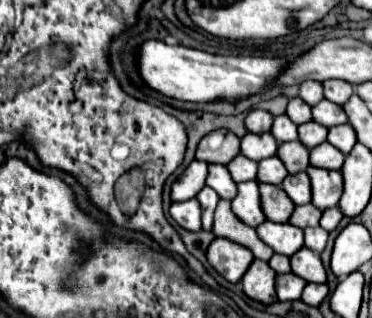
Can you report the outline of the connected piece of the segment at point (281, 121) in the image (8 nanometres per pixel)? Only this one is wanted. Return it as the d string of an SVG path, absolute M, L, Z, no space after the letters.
M283 114L283 116L277 116L273 120L271 134L273 134L273 138L277 138L277 144L291 142L291 140L297 140L297 126Z

